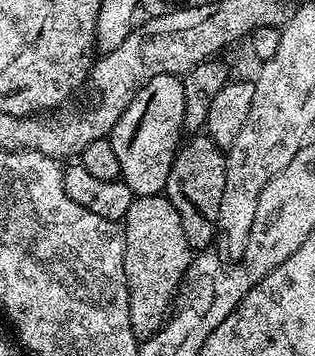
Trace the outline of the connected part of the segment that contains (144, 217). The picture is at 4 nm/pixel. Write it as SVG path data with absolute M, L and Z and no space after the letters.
M136 197L122 222L125 239L125 279L129 287L129 323L136 337L152 337L163 328L193 260L193 250L181 227L177 207L166 197Z

